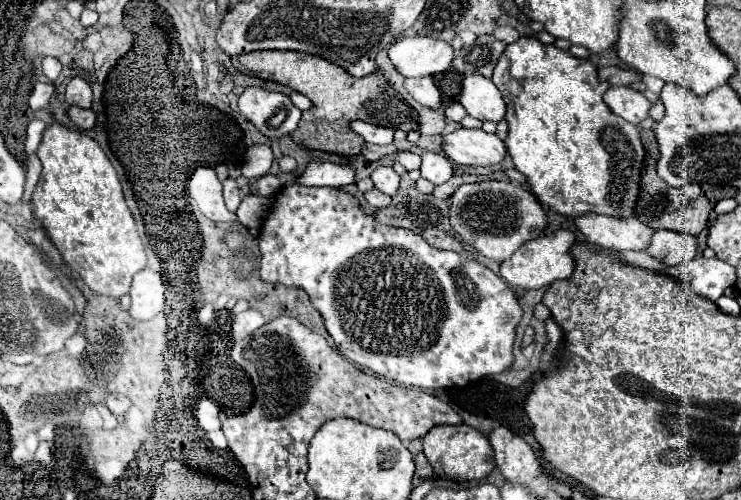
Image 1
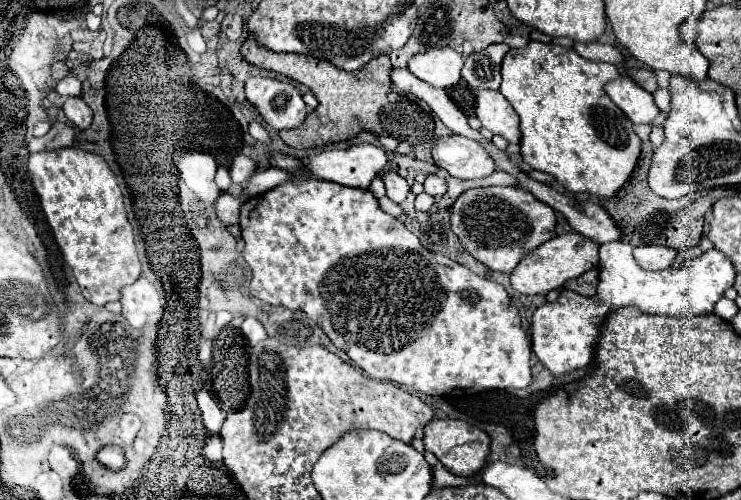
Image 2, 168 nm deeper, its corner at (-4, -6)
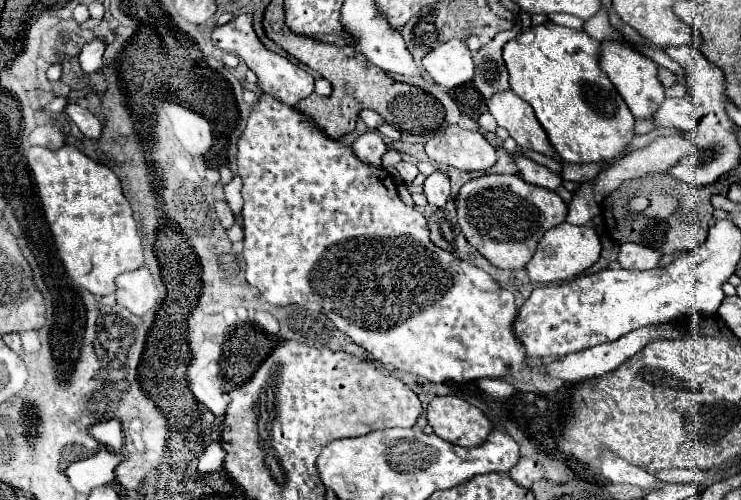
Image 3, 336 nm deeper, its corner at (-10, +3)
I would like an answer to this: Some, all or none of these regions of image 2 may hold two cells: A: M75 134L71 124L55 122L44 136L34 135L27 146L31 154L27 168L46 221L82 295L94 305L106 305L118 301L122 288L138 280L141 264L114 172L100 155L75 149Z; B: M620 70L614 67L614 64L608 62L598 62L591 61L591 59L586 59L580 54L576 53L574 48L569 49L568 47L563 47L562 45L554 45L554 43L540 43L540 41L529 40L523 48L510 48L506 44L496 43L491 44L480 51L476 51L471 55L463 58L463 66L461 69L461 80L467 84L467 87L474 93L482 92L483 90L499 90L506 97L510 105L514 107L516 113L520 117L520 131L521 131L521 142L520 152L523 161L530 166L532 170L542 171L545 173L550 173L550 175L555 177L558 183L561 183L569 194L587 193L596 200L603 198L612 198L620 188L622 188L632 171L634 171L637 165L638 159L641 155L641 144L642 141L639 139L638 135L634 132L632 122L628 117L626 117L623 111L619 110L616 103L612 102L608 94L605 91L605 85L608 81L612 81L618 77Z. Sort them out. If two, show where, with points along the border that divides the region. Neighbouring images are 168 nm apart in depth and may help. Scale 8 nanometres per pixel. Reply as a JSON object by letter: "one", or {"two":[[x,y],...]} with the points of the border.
{"A":{"two":[[72,147],[38,151],[31,154]]},"B":{"two":[[510,48],[501,60],[499,90]]}}

